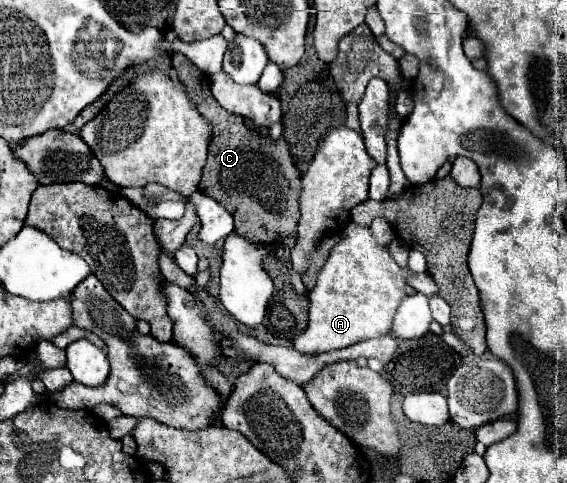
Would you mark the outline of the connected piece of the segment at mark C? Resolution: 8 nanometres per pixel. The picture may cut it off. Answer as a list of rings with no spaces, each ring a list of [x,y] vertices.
[[[176,52],[172,66],[184,84],[196,110],[212,126],[212,140],[208,144],[208,160],[202,172],[198,190],[218,200],[234,218],[234,232],[260,244],[280,244],[288,236],[296,236],[300,218],[298,194],[300,194],[300,172],[296,170],[288,144],[260,136],[250,130],[242,116],[226,112],[210,92],[208,74],[200,72],[184,54]]]

